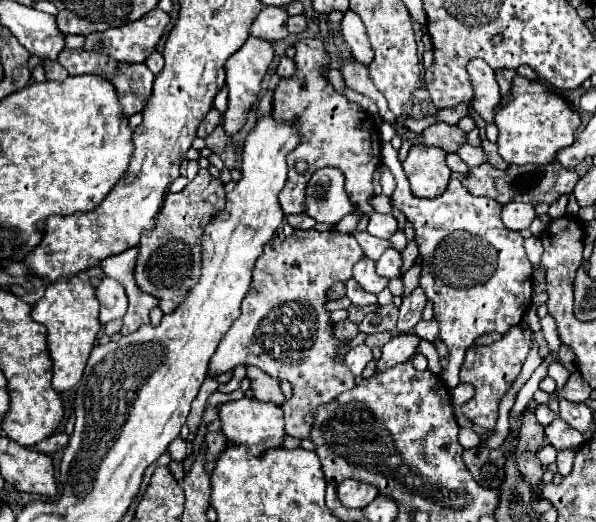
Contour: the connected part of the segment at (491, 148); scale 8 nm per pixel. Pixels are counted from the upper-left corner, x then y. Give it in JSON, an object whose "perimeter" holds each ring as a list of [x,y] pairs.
{"perimeter":[[[484,139],[482,145],[484,145],[484,151],[486,151],[486,159],[488,159],[488,163],[490,163],[492,167],[498,167],[498,169],[506,169],[506,167],[508,167],[508,165],[500,159],[496,143],[490,143],[488,139]]]}

